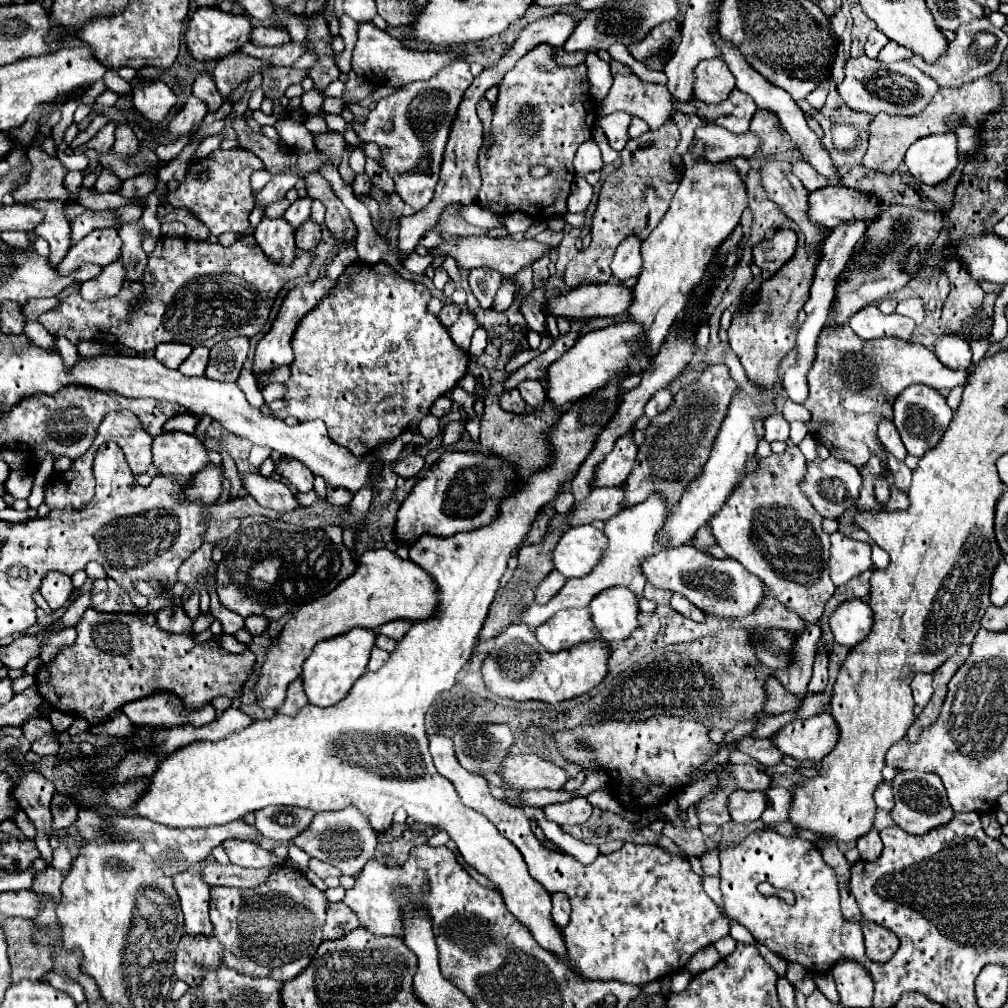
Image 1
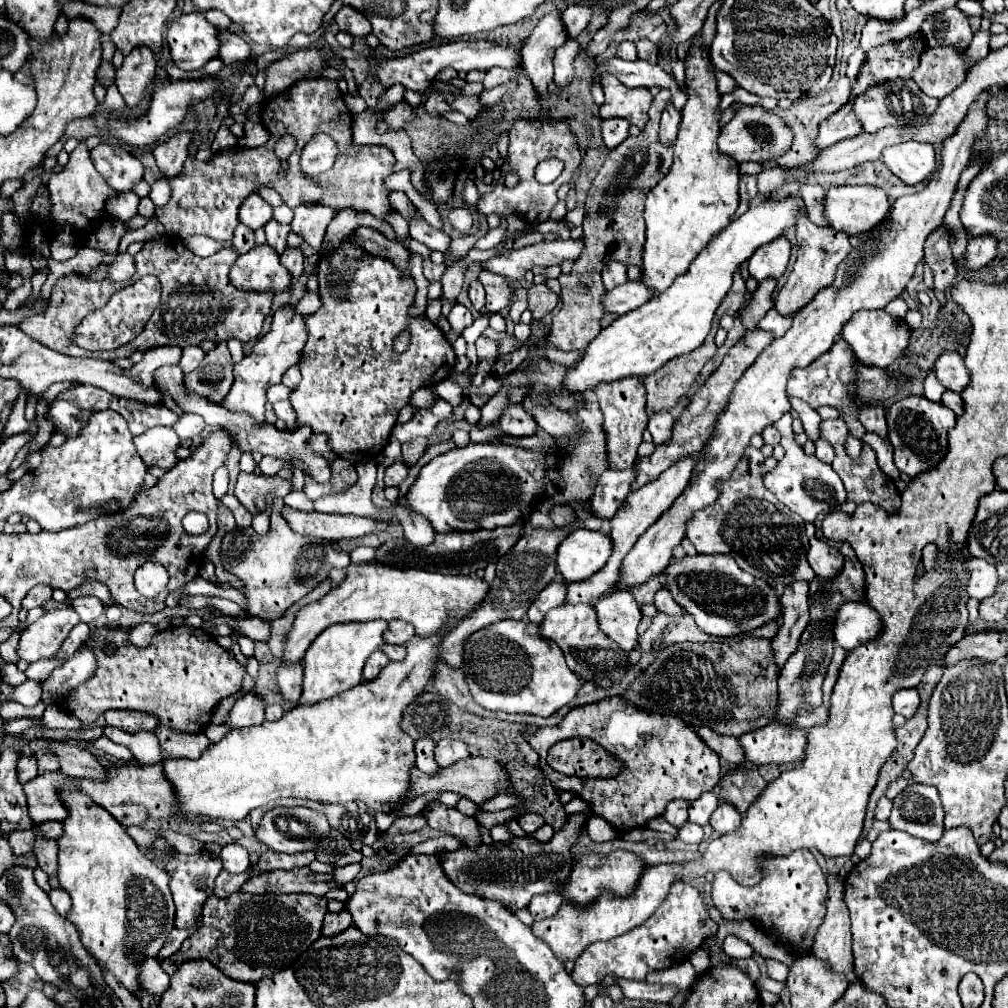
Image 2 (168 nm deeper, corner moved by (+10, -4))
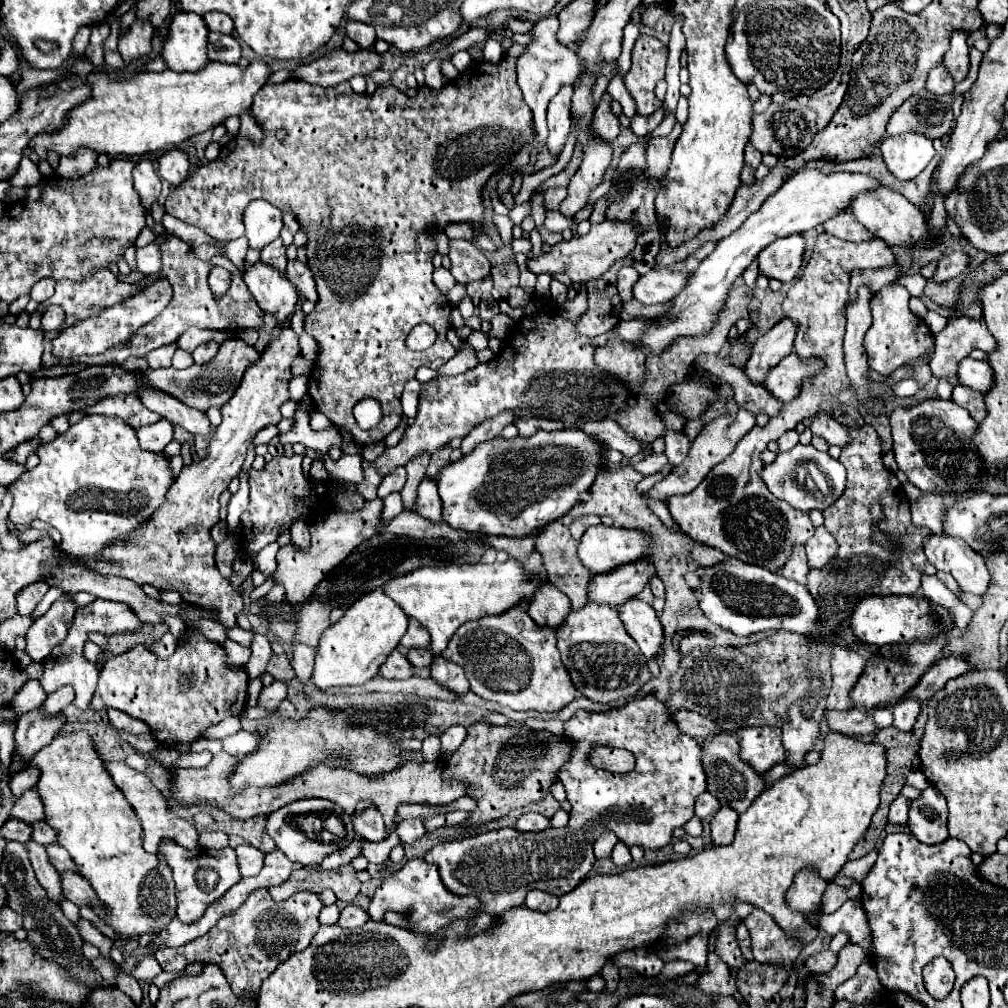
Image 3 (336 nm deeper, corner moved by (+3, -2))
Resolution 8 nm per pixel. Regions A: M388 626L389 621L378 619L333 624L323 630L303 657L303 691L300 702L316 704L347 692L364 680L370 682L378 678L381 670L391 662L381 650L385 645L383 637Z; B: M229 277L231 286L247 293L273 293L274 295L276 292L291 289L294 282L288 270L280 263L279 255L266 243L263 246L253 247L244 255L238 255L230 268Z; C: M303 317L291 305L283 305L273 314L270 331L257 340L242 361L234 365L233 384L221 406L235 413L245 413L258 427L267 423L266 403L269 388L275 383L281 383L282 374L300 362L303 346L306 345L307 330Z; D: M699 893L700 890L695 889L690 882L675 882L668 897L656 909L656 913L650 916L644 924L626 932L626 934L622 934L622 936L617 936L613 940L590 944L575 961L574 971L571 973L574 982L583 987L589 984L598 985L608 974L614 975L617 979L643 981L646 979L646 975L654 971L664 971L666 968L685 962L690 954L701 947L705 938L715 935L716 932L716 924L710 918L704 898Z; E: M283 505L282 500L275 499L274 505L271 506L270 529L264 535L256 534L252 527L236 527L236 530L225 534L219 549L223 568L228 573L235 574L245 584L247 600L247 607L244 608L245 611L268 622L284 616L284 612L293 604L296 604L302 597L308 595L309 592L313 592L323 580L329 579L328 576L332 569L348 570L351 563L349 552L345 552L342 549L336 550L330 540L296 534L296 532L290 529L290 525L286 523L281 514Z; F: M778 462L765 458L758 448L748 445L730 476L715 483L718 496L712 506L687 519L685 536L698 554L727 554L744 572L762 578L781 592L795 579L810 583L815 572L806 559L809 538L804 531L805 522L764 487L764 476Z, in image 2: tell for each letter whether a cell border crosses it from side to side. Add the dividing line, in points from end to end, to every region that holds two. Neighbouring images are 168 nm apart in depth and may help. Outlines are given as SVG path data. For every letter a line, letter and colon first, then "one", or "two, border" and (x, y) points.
A: two, border (380, 649), (376, 649), (367, 658), (362, 669), (362, 677), (364, 679)
B: one
C: one
D: one
E: one
F: one

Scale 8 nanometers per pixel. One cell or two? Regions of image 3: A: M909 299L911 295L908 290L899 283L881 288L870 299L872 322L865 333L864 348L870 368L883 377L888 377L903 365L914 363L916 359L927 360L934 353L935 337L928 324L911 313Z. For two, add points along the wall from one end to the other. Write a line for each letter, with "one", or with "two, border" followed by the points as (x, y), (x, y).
A: one

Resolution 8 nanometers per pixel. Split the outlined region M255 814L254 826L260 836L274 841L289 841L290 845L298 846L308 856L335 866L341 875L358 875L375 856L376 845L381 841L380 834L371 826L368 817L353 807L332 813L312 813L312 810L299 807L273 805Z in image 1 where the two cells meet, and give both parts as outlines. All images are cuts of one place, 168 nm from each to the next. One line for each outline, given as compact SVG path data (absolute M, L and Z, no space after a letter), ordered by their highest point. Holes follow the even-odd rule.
M283 805L267 806L255 814L254 826L259 835L280 842L290 841L306 830L315 815L312 810Z
M348 807L332 813L315 813L308 828L295 835L289 843L298 846L312 858L335 866L341 875L355 876L375 856L375 848L380 841L381 836L371 826L368 817L358 809Z

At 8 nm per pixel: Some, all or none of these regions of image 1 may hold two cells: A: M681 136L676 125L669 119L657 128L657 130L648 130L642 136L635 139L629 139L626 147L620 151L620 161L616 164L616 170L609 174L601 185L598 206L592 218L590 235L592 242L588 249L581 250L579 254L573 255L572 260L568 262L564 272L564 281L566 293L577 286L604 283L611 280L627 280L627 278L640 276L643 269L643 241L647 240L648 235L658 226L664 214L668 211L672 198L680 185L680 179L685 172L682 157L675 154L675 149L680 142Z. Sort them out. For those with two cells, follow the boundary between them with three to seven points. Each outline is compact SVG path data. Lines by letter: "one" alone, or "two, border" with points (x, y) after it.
A: two, border (643, 240), (638, 235), (631, 233), (616, 247), (610, 267), (613, 277)

